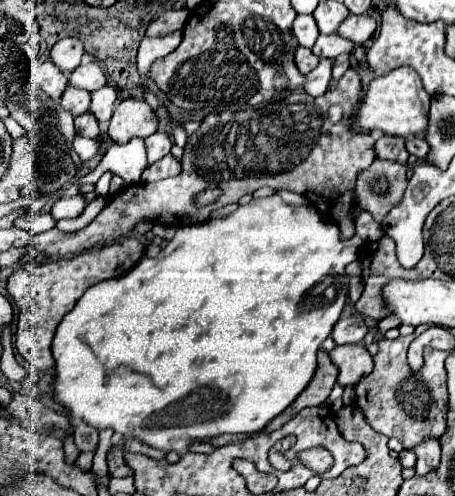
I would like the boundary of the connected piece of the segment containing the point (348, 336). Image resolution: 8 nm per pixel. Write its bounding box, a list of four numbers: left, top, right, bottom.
[333,316,367,346]

